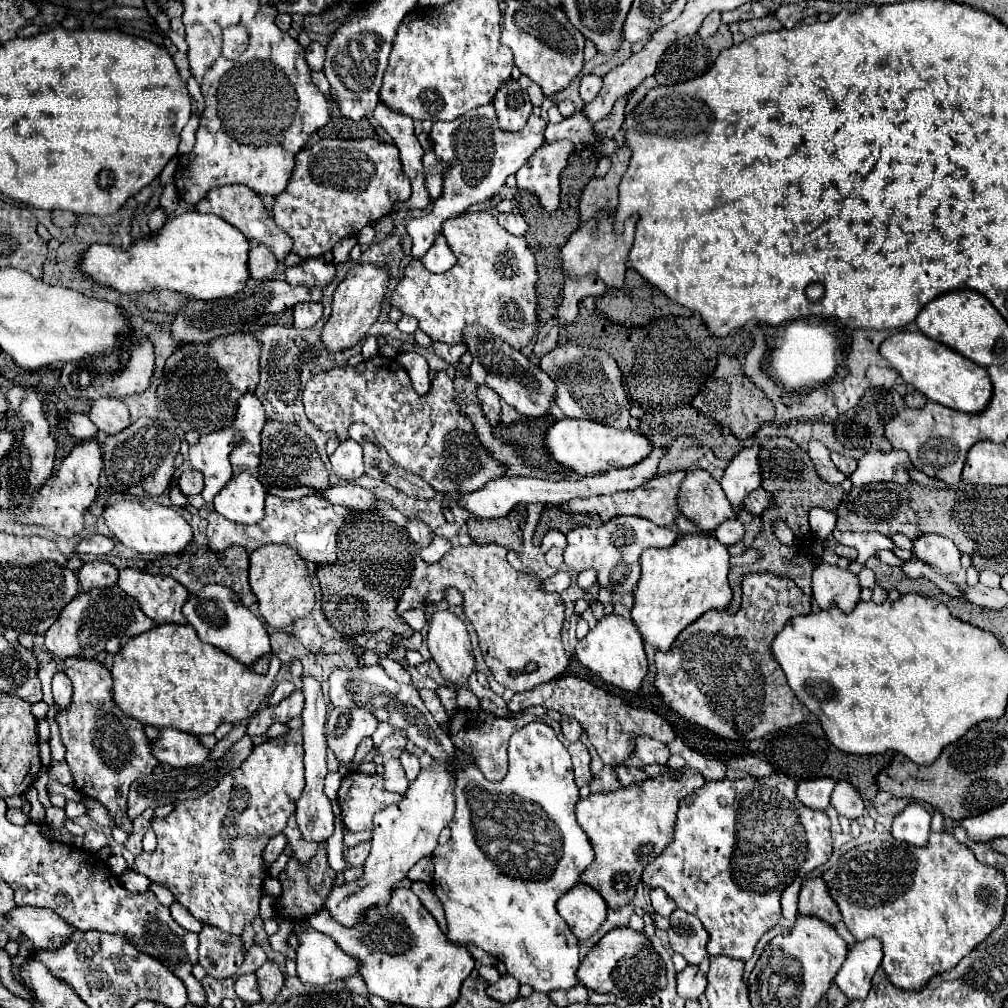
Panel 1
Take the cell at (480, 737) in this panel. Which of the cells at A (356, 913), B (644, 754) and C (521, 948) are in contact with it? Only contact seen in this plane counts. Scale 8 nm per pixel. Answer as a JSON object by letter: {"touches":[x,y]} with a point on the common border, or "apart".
{"A":{"touches":[468,753]},"B":"apart","C":{"touches":[507,766]}}

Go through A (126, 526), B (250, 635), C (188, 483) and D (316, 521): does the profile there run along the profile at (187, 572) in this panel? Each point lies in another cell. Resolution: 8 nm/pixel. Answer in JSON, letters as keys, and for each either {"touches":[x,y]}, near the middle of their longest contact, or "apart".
{"A":{"touches":[173,554]},"B":{"touches":[227,587]},"C":"apart","D":{"touches":[227,548]}}

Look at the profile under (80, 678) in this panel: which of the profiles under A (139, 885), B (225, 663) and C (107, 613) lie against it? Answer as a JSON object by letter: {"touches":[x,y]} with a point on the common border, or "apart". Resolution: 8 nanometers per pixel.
{"A":"apart","B":{"touches":[119,706]},"C":{"touches":[78,657]}}

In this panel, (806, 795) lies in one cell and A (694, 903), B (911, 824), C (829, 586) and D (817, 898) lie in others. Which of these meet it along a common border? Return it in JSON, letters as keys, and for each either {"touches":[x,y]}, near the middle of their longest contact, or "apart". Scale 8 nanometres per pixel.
{"A":{"touches":[803,803]},"B":"apart","C":"apart","D":"apart"}

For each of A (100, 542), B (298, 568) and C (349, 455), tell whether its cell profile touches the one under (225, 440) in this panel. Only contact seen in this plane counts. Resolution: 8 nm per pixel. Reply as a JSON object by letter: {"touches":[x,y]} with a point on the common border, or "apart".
{"A":"apart","B":"apart","C":"apart"}

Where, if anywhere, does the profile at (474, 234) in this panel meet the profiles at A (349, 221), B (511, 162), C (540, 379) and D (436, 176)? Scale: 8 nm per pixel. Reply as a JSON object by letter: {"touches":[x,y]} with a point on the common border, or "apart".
{"A":"apart","B":{"touches":[454,217]},"C":{"touches":[491,333]},"D":"apart"}

